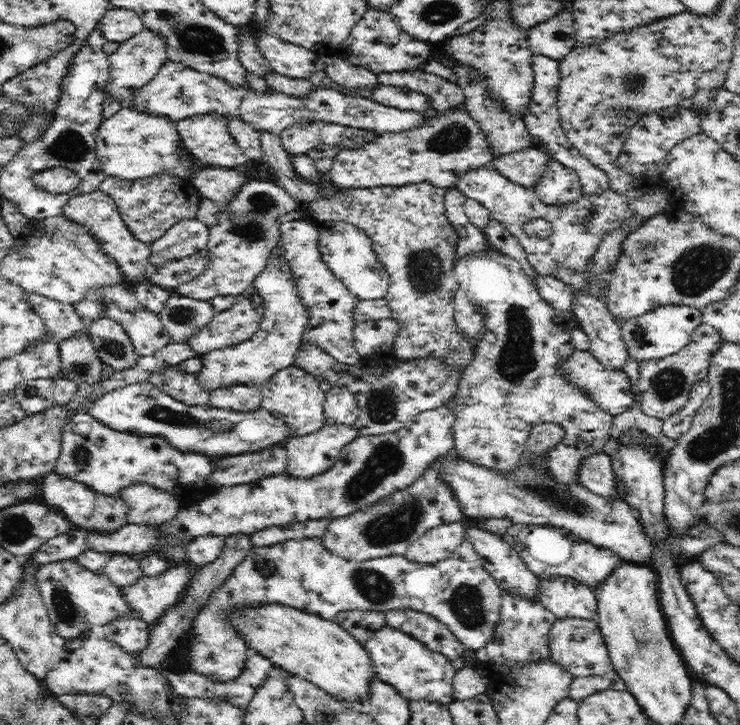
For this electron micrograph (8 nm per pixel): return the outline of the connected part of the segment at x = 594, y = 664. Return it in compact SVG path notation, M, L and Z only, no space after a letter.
M557 618L549 630L549 652L551 658L565 666L574 677L610 676L615 672L599 623L590 618Z

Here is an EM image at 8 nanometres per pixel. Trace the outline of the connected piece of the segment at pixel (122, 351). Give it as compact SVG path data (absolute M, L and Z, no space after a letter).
M92 318L86 336L103 364L109 364L115 370L130 368L138 358L124 327L114 318Z

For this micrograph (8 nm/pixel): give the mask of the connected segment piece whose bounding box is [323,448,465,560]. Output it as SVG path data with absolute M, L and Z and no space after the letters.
M454 448L448 450L432 460L410 486L378 498L362 510L334 517L323 536L324 544L334 554L356 560L388 555L405 557L408 545L420 534L438 525L460 522L465 515L461 499L445 477L447 466L458 458Z

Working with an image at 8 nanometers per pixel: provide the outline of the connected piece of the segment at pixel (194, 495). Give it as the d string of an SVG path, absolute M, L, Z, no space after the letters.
M80 412L72 417L63 432L55 472L80 482L93 493L114 498L120 497L123 490L142 484L176 497L178 508L186 509L210 498L220 489L213 476L224 457L227 455L180 450L161 434L118 432L90 414Z

